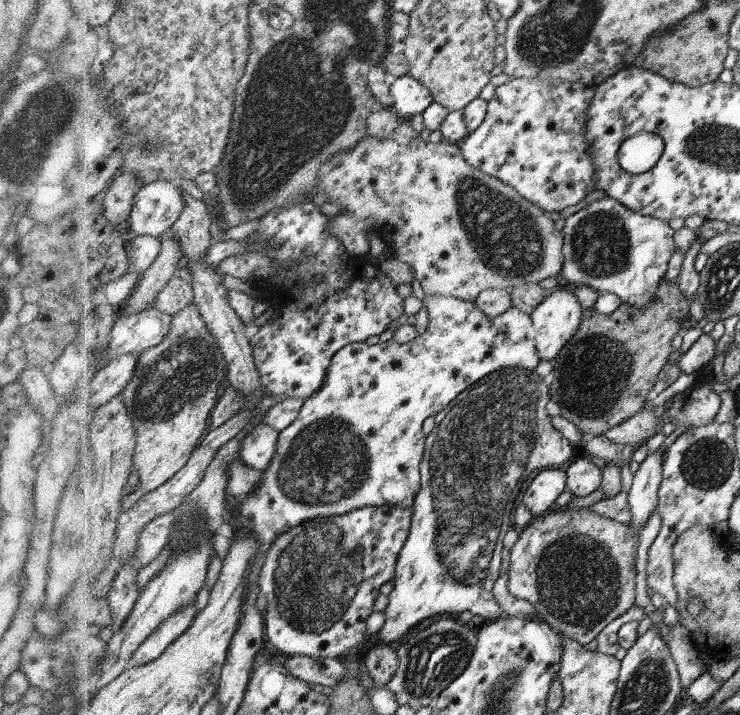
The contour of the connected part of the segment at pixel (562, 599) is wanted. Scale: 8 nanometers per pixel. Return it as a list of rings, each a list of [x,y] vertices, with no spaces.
[[[590,507],[575,511],[555,508],[542,516],[532,517],[518,535],[509,550],[507,591],[514,598],[530,602],[543,620],[566,638],[585,646],[634,604],[636,590],[632,570],[638,534],[627,524],[596,514]]]

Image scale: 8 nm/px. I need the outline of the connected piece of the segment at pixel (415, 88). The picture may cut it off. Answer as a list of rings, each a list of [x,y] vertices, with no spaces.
[[[409,74],[389,83],[386,103],[399,117],[409,120],[413,115],[422,114],[433,101],[430,90]]]

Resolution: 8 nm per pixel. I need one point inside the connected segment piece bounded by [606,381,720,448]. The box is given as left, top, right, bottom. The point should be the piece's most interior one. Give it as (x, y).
(696, 406)

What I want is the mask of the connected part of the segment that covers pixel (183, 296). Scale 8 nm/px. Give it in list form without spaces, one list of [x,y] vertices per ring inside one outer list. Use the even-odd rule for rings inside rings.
[[[177,274],[162,292],[155,308],[162,309],[166,314],[177,315],[196,301],[194,282],[188,282]]]

